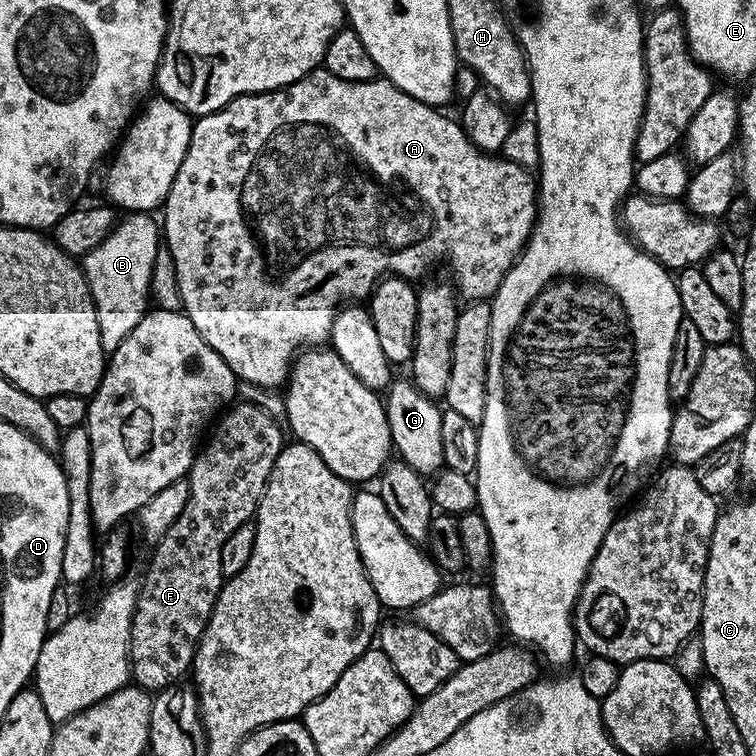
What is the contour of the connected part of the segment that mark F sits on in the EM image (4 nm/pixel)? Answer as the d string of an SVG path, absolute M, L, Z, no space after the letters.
M256 402L233 403L215 424L207 433L192 462L192 468L188 471L186 506L166 530L166 534L155 541L156 553L144 572L144 581L141 579L138 584L136 609L130 626L128 662L135 687L143 688L149 694L171 688L189 675L196 647L206 630L208 619L214 610L214 602L226 579L220 572L222 542L226 542L226 538L230 538L230 534L234 534L238 526L249 523L255 517L262 494L268 489L268 479L274 470L274 462L286 443L286 437L280 433L281 425L274 418L270 418L270 414L266 414L266 410L262 410Z

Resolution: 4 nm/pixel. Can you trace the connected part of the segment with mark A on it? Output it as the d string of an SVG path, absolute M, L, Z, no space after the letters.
M317 70L310 73L309 76L302 77L298 82L294 82L289 88L279 88L273 92L259 92L259 94L234 98L226 107L201 116L193 123L186 158L182 158L182 166L178 166L178 174L170 186L167 200L162 205L162 213L164 212L162 240L167 247L168 253L174 258L174 270L178 278L178 290L180 291L180 302L184 315L190 318L190 322L194 322L194 330L198 330L198 334L202 334L202 338L208 345L224 359L226 366L230 366L230 370L235 374L237 381L244 383L245 380L246 383L253 384L256 388L262 388L261 390L279 389L287 381L288 373L292 370L292 362L297 353L309 346L327 345L332 334L332 320L336 317L341 305L345 302L367 301L372 295L372 289L380 283L385 273L399 276L409 282L416 282L419 276L425 275L424 277L427 277L429 275L429 273L427 274L428 267L435 260L442 259L448 252L448 260L452 263L452 272L456 275L456 280L454 279L455 287L461 297L463 297L462 295L465 296L463 298L465 301L484 302L496 293L502 278L506 278L506 274L512 269L512 265L516 263L516 257L524 251L524 245L528 243L528 239L532 236L532 226L536 223L536 213L538 211L538 184L529 169L504 159L503 155L481 151L455 119L452 121L450 117L443 116L440 112L443 111L439 107L422 103L418 98L406 94L401 88L391 84L389 80L377 78L366 82L346 82L334 74Z

